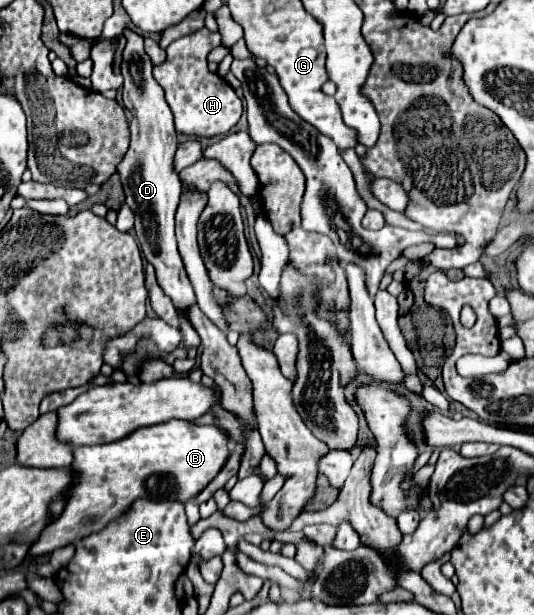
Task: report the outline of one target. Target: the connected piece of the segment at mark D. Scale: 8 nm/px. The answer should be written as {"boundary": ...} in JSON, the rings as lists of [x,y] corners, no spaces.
{"boundary":[[[129,27],[123,29],[123,37],[127,39],[127,45],[123,49],[123,61],[121,61],[121,75],[125,79],[125,83],[123,83],[123,105],[131,115],[131,145],[129,145],[129,151],[125,153],[123,161],[119,163],[117,171],[121,175],[121,185],[123,185],[123,191],[125,191],[125,205],[129,205],[129,209],[135,213],[135,233],[137,233],[137,241],[141,245],[141,251],[143,251],[145,259],[155,267],[157,283],[171,297],[177,311],[181,311],[181,309],[193,305],[195,297],[193,297],[193,287],[189,285],[189,277],[185,273],[183,261],[181,261],[179,251],[177,251],[177,241],[175,241],[175,211],[177,211],[179,193],[181,193],[181,183],[177,181],[177,173],[173,171],[173,155],[175,155],[175,149],[177,149],[177,133],[173,129],[173,115],[171,115],[171,109],[165,101],[163,89],[151,75],[153,63],[143,49],[143,37]]]}

